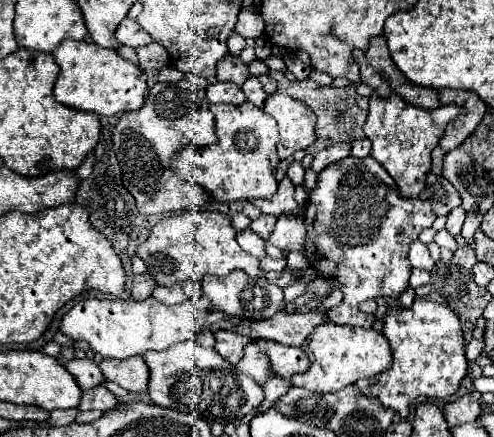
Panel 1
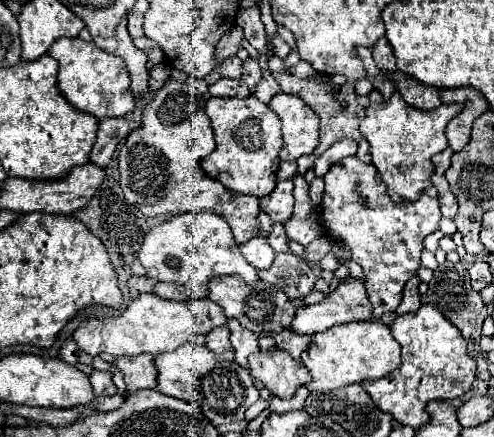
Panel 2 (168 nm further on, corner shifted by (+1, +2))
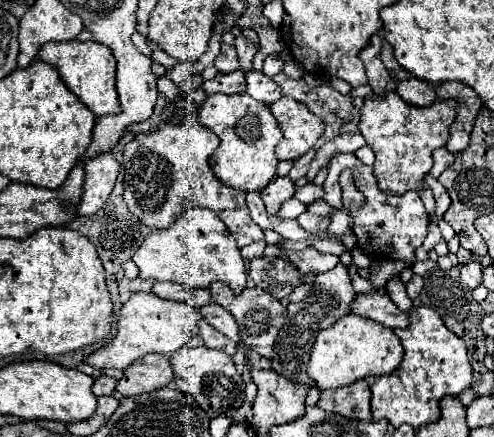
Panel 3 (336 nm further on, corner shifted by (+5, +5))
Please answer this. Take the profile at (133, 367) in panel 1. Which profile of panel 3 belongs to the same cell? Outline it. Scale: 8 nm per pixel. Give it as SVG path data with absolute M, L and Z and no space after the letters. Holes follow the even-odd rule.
M146 354L124 370L124 376L118 380L116 390L122 396L138 396L168 386L170 382L172 368L168 358L162 354Z

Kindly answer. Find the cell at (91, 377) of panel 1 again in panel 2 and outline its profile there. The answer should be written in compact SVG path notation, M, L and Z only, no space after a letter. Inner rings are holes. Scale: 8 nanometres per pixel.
M92 371L90 373L90 383L92 383L96 395L114 395L116 393L116 385L112 383L112 373Z

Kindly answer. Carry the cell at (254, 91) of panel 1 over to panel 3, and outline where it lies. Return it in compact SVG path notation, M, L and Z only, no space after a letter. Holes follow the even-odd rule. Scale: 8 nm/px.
M236 36L234 46L236 46L236 50L238 50L240 70L250 72L250 70L252 70L252 58L254 58L254 54L256 54L256 46L254 46L252 42L248 42L244 36Z

